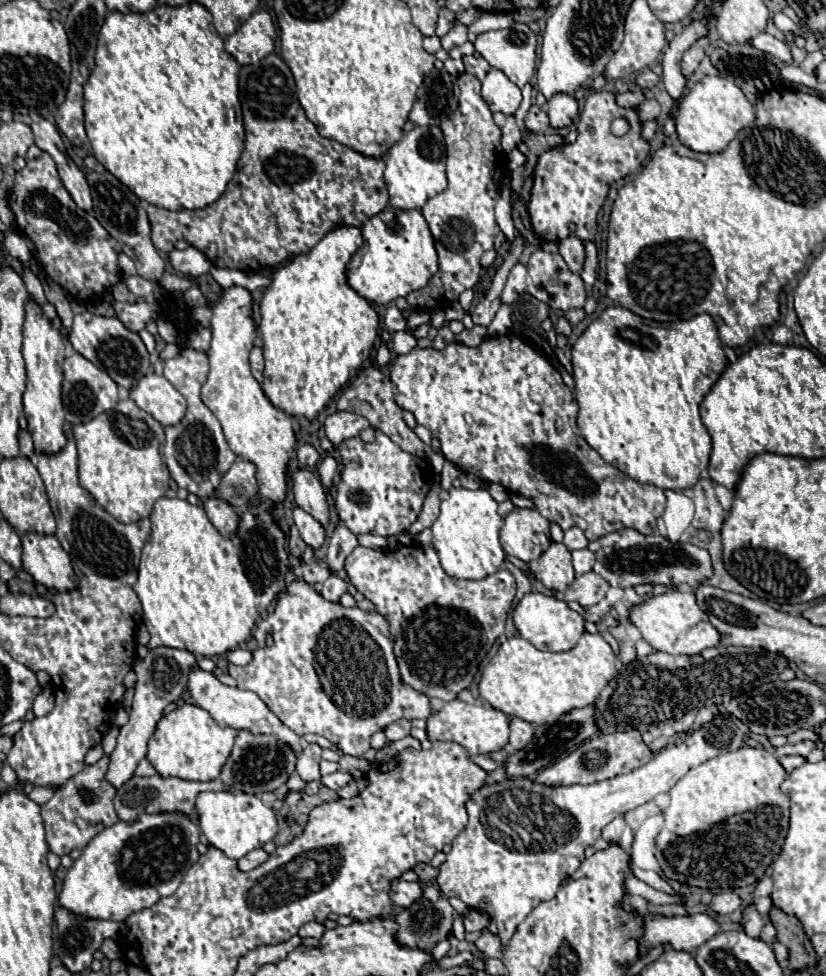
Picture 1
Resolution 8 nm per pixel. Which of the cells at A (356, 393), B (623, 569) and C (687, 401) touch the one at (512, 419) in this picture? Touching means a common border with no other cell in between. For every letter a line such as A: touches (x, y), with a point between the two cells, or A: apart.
A: touches (393, 393)
B: touches (621, 530)
C: touches (601, 455)

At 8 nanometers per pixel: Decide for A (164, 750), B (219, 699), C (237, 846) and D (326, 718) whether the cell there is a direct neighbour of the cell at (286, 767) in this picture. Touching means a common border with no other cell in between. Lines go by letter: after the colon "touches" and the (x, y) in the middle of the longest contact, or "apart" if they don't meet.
A: touches (228, 755)
B: touches (273, 737)
C: touches (246, 792)
D: apart

